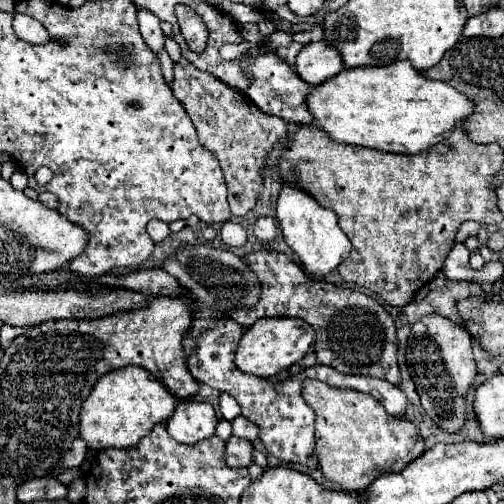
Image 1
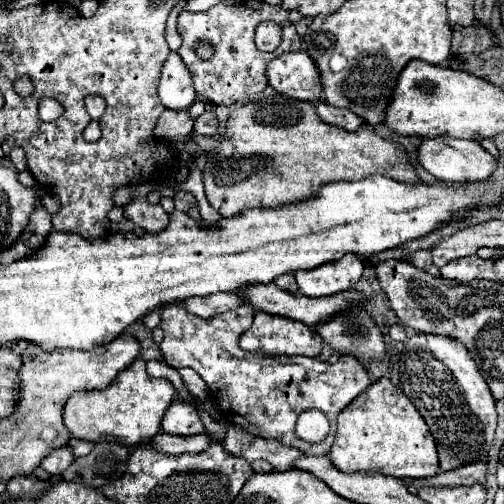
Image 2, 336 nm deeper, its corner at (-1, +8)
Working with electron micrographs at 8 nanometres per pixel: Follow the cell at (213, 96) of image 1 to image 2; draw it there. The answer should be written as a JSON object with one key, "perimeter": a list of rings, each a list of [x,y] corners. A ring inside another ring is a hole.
{"perimeter":[[[206,110],[202,116],[198,116],[198,120],[194,122],[194,132],[204,134],[204,136],[218,134],[218,120],[212,110]]]}

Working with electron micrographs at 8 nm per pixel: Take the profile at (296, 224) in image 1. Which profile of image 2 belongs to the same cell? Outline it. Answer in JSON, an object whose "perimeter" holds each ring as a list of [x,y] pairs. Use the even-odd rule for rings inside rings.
{"perimeter":[[[346,254],[336,264],[324,264],[312,272],[296,272],[298,288],[304,296],[332,296],[344,290],[352,290],[360,280],[364,262],[358,256]]]}

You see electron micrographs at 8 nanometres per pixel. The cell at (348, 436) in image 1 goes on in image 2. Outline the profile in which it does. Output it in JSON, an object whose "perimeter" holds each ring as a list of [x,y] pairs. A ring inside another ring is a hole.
{"perimeter":[[[388,378],[370,384],[338,416],[338,434],[330,450],[332,464],[342,472],[380,472],[400,480],[432,478],[440,472],[436,442],[416,406]]]}

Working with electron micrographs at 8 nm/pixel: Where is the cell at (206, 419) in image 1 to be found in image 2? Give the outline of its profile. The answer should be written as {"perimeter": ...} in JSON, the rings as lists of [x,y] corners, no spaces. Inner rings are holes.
{"perimeter":[[[174,400],[162,418],[162,432],[166,434],[178,434],[178,436],[192,436],[202,434],[204,426],[194,410],[192,404]]]}

